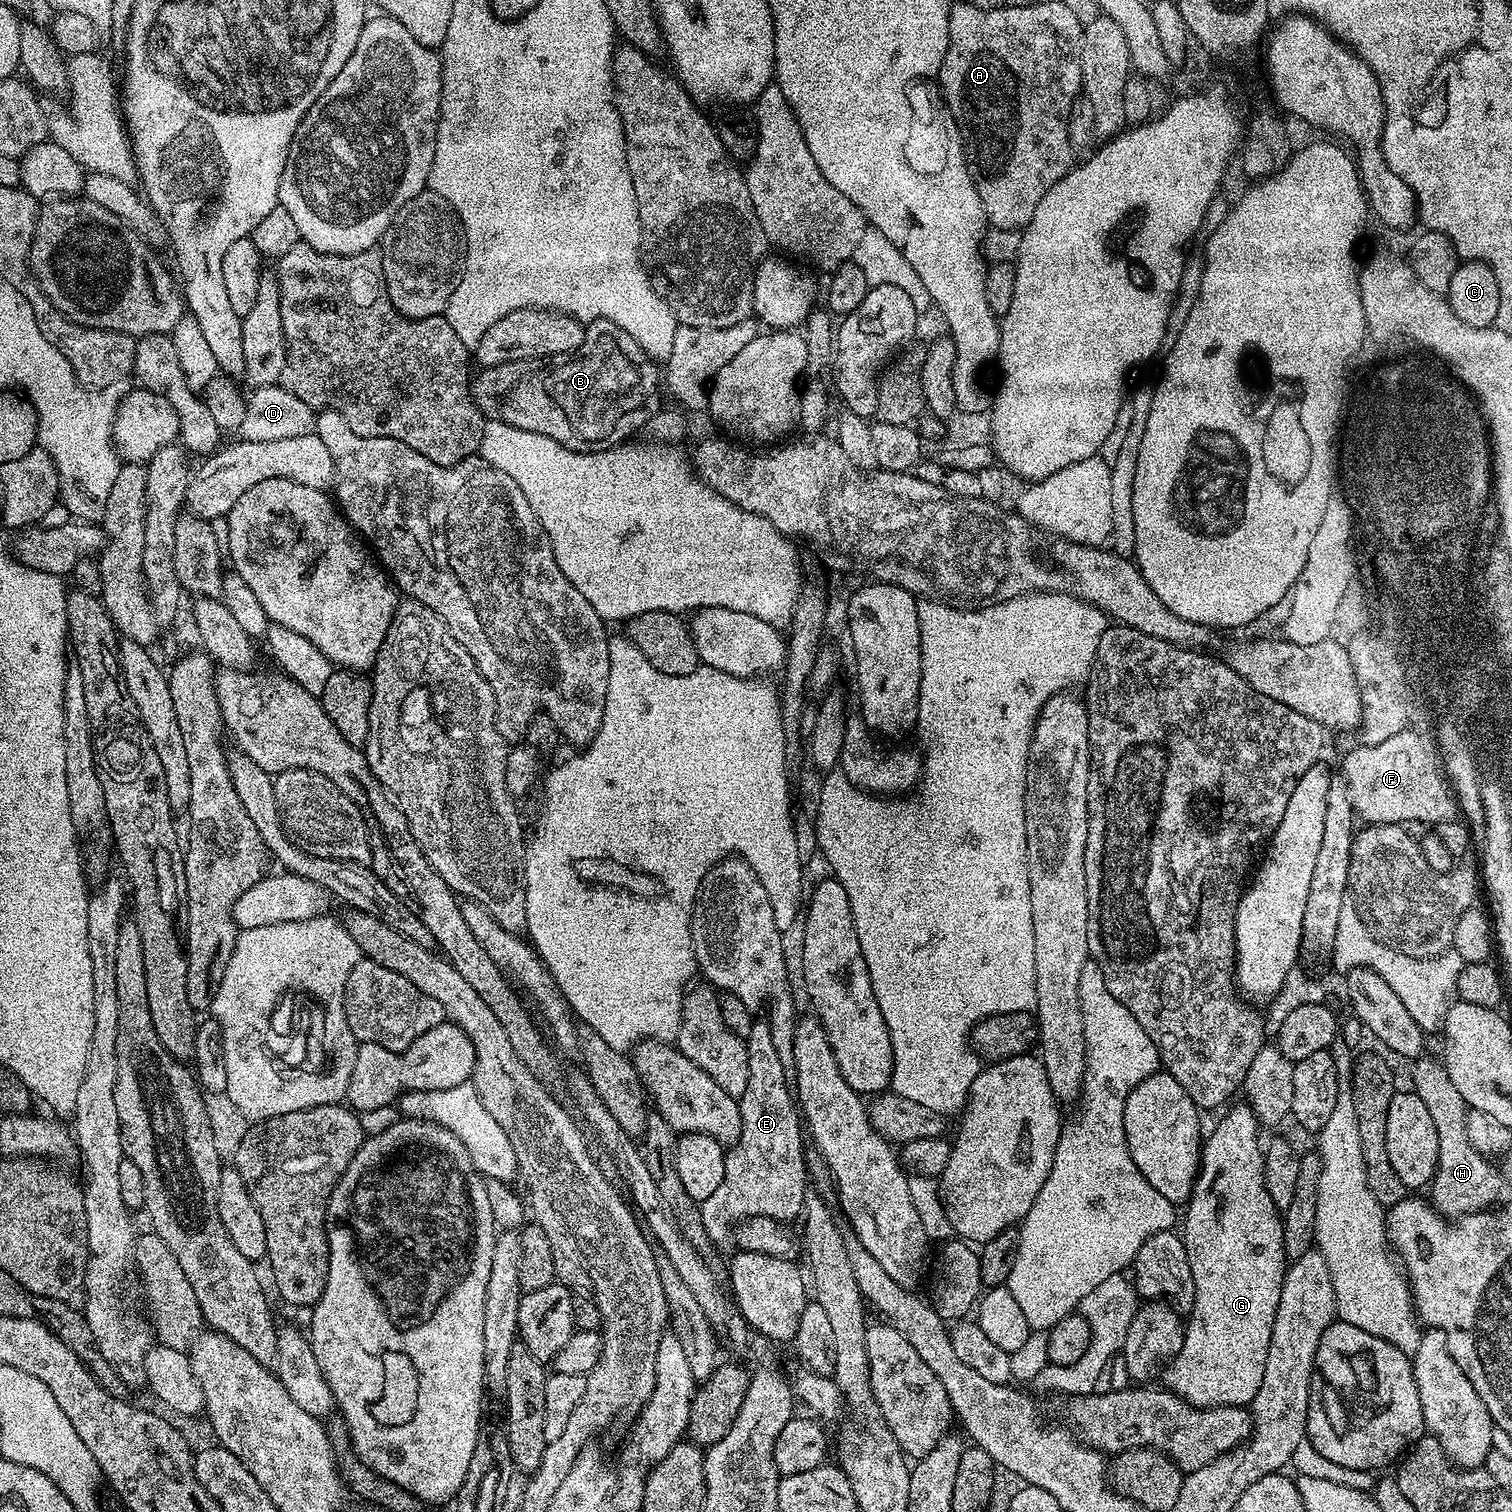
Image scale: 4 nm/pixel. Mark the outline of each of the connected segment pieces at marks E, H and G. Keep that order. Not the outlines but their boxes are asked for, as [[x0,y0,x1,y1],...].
[[699,1022,810,1245],[1411,1054,1510,1218],[1162,1103,1286,1408]]

